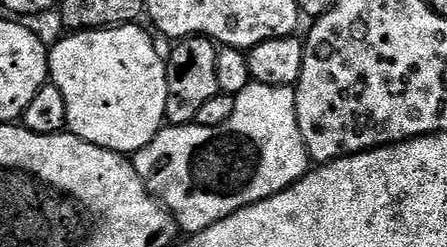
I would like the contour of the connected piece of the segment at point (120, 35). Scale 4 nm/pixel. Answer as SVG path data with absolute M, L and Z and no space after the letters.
M133 23L114 25L110 29L72 31L48 50L48 76L66 101L67 132L78 139L86 139L86 143L125 155L135 155L140 149L146 148L166 125L164 112L168 94L168 67L162 53L160 57L152 42L153 34L147 28L144 30L140 27Z

